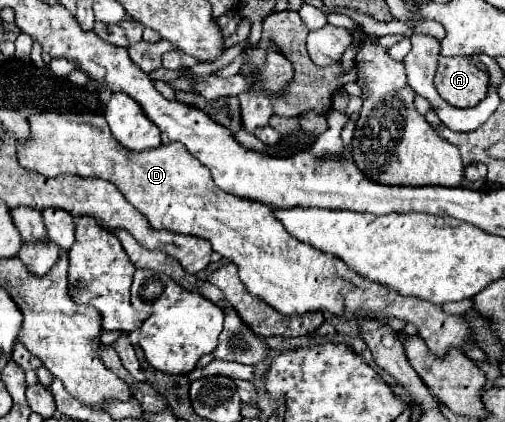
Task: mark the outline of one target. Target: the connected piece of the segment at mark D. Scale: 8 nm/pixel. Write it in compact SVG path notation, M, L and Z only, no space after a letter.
M36 112L28 116L28 124L30 138L26 142L18 140L16 148L20 166L44 176L96 176L116 184L126 200L146 216L154 230L192 234L208 240L214 252L230 258L238 266L240 280L248 292L282 314L292 316L328 310L336 316L344 312L346 318L354 318L384 312L416 324L418 334L436 356L446 356L450 348L472 342L470 328L462 316L444 314L436 304L416 300L414 296L400 296L392 292L392 288L384 288L384 284L356 276L338 256L328 256L290 236L280 220L276 220L270 206L248 198L236 198L216 188L210 170L192 158L182 144L162 144L152 152L124 152L124 148L112 140L106 120L98 114Z

